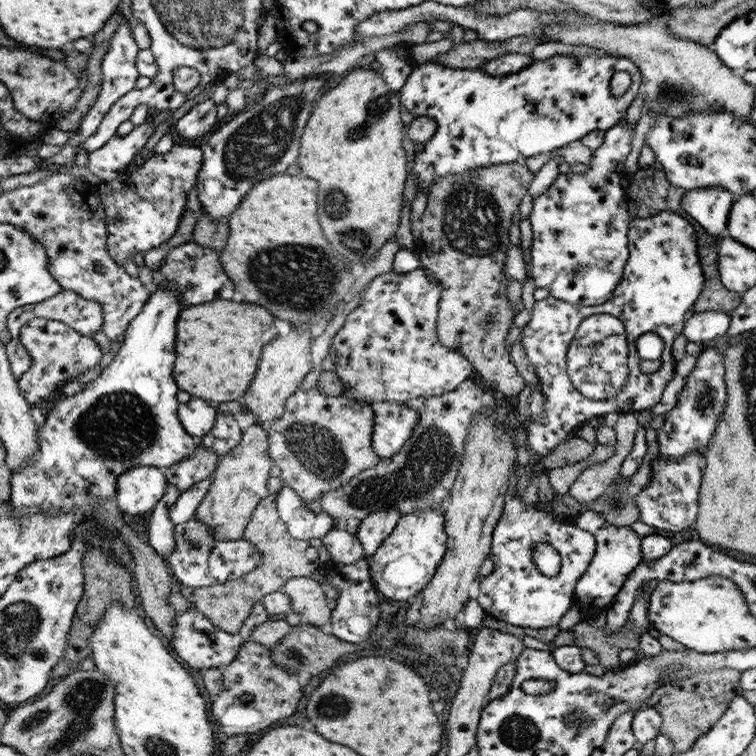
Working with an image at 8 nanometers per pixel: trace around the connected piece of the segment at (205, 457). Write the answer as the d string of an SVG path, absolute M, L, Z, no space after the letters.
M198 444L192 455L170 465L160 468L167 477L168 483L174 483L180 494L190 490L204 479L208 479L215 471L218 463L216 451Z

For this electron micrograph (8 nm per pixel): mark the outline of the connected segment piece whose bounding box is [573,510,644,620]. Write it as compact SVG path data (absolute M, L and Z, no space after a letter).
M582 511L573 522L576 527L591 532L596 537L596 552L586 573L576 583L575 604L580 606L584 618L592 618L594 614L608 610L615 604L622 584L635 572L638 564L644 559L641 554L641 538L634 529L628 526L610 526L604 516L598 512Z

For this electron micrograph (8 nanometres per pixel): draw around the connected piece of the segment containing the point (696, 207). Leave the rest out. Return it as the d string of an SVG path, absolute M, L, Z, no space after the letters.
M722 187L687 190L681 200L686 216L719 240L726 235L728 213L736 196Z

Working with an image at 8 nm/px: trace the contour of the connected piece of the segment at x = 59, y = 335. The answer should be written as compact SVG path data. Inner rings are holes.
M34 318L21 329L19 337L23 352L33 359L33 366L20 376L23 395L34 405L60 390L66 382L77 375L93 369L102 360L103 354L94 339L84 337L67 324L44 318Z

